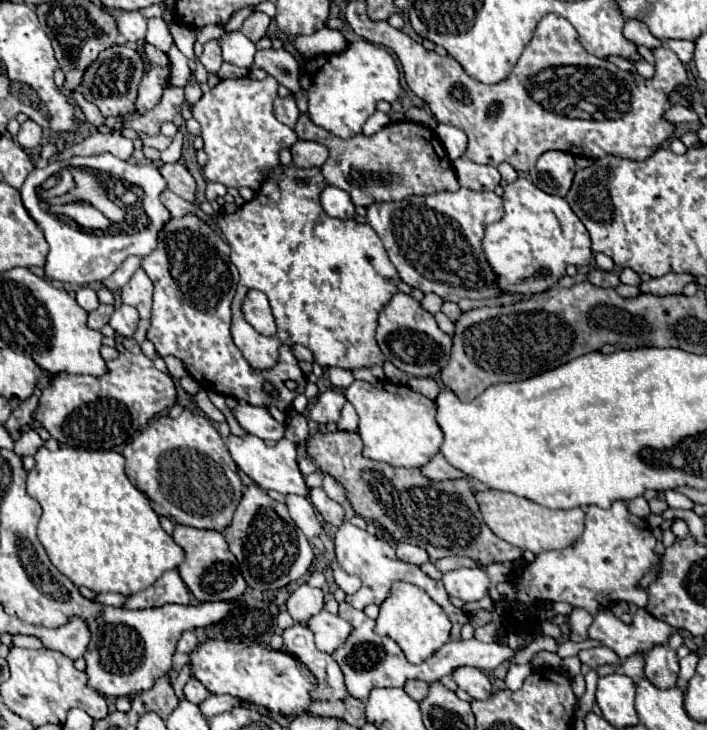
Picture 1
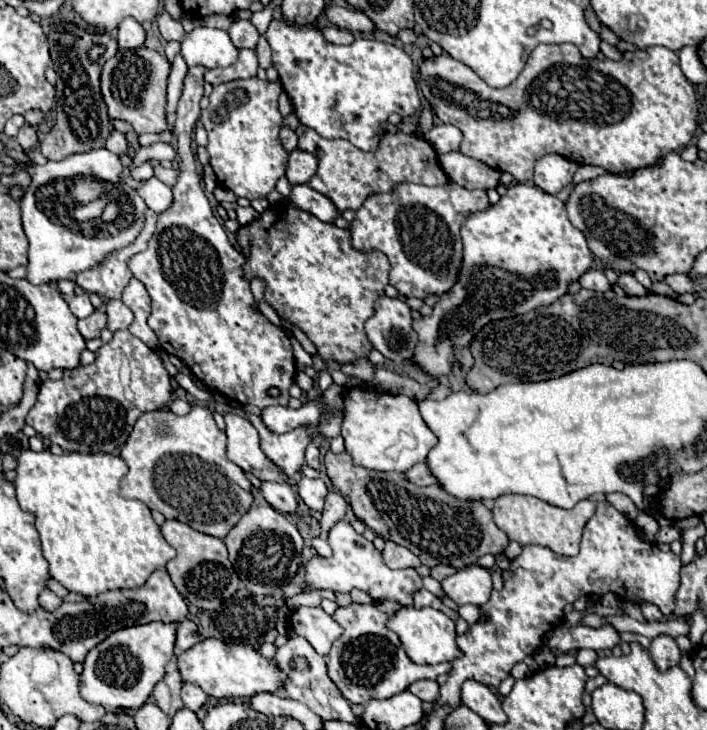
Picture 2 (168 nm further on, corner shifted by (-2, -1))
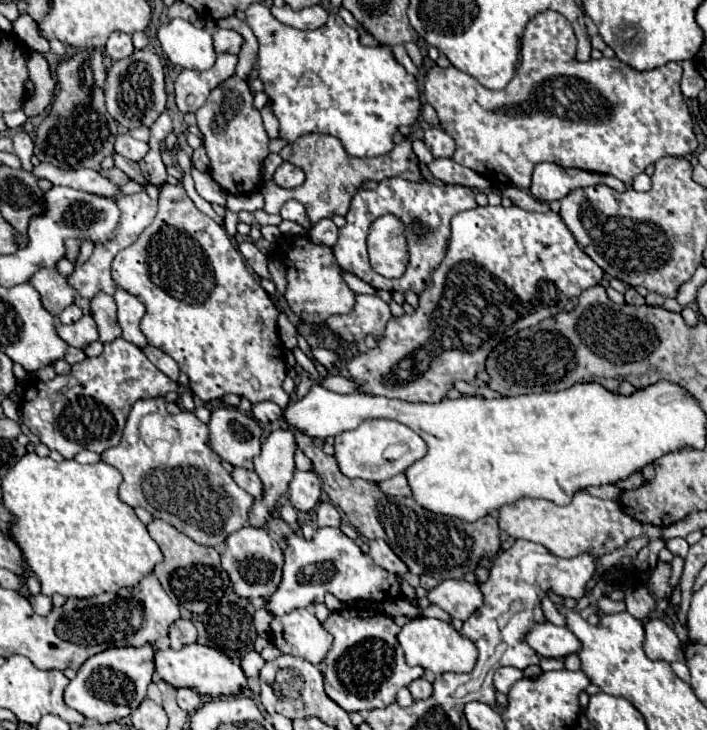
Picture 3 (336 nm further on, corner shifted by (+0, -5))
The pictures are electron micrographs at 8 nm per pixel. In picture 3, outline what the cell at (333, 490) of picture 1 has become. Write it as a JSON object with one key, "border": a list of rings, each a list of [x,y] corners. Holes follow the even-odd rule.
{"border":[[[322,502],[322,504],[318,504],[318,510],[316,510],[316,522],[318,522],[318,526],[338,528],[340,526],[340,512],[336,510],[336,506]]]}

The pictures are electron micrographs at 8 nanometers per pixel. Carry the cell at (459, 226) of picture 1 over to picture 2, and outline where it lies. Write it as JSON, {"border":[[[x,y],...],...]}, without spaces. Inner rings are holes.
{"border":[[[448,182],[444,186],[418,186],[418,184],[398,184],[390,194],[372,194],[366,198],[360,210],[356,210],[356,218],[352,220],[352,246],[370,252],[370,250],[382,250],[392,264],[390,270],[390,284],[396,286],[396,290],[402,296],[416,296],[426,298],[430,294],[446,294],[454,286],[454,280],[458,280],[458,272],[462,266],[462,236],[460,228],[466,220],[466,216],[474,212],[484,212],[490,208],[490,200],[486,190],[466,190],[460,184]]]}

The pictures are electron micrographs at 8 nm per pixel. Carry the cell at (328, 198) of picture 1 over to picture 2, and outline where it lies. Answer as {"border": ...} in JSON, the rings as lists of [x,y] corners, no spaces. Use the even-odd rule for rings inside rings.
{"border":[[[308,184],[294,186],[292,194],[288,196],[288,202],[314,214],[322,222],[334,222],[340,216],[338,208],[334,208],[334,202],[328,196],[322,196],[320,192],[314,192],[314,188],[310,188]]]}

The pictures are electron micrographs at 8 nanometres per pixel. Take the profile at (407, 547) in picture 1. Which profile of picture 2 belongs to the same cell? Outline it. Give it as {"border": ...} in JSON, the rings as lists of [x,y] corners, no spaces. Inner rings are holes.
{"border":[[[386,540],[386,546],[384,546],[384,562],[390,566],[390,568],[418,568],[422,562],[418,560],[418,556],[414,556],[408,548],[404,546],[398,546],[396,542],[392,540]]]}

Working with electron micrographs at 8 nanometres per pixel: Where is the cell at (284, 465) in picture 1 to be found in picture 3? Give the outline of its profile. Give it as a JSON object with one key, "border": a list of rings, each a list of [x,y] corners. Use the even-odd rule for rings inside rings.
{"border":[[[216,406],[208,420],[208,446],[232,466],[252,468],[252,458],[260,452],[262,430],[258,420],[232,406]]]}

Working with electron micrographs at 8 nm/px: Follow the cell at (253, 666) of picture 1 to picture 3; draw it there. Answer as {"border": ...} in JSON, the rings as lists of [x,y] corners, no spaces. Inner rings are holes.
{"border":[[[188,644],[180,650],[156,650],[154,656],[154,666],[156,674],[168,682],[174,688],[192,688],[198,694],[208,694],[212,698],[216,696],[226,696],[226,694],[236,694],[246,686],[246,676],[238,664],[232,664],[232,660],[210,646],[200,646],[200,644]]]}

